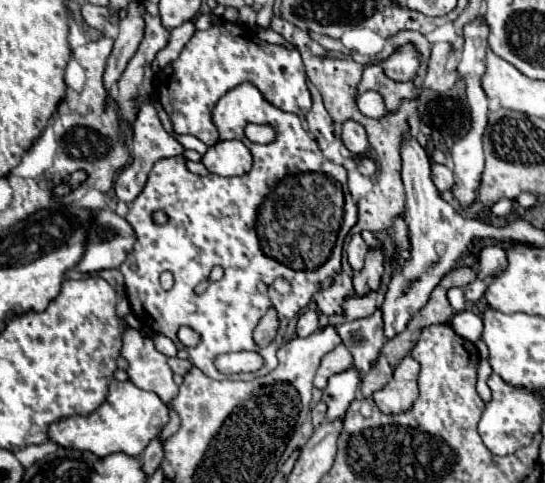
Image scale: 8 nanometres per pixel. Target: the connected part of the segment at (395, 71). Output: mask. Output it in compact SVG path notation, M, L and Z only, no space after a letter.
M413 44L399 46L387 60L383 60L383 72L395 82L409 82L417 76L421 56Z

